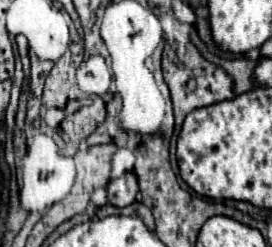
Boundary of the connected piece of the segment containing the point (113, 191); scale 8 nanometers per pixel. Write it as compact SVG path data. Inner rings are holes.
M126 172L120 178L110 180L108 184L108 204L124 208L130 206L136 196L138 196L140 188L138 188L138 178L134 172Z

